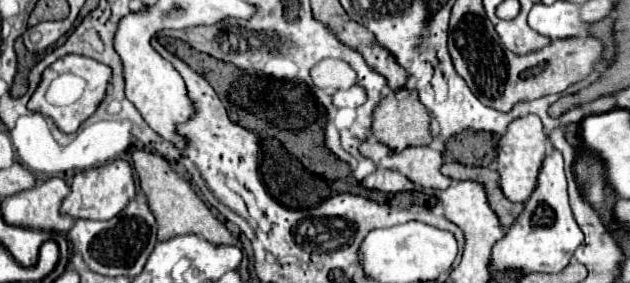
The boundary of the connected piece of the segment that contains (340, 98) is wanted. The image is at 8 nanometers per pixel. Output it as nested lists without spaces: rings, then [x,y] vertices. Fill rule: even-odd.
[[[353,85],[351,89],[345,91],[337,91],[333,95],[333,103],[337,107],[359,107],[367,101],[367,91],[361,85]]]

